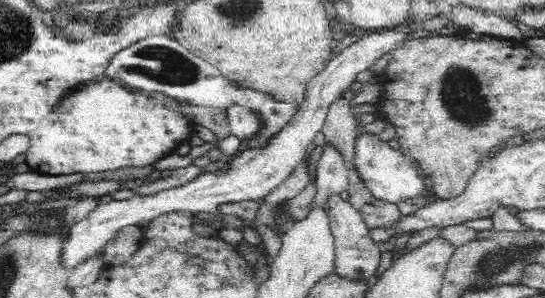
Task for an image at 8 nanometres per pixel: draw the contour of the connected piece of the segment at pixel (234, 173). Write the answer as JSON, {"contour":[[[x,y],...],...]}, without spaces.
{"contour":[[[410,21],[361,33],[356,43],[344,47],[335,57],[332,56],[328,63],[324,64],[322,71],[308,80],[301,102],[295,106],[295,112],[284,129],[270,139],[271,143],[264,150],[242,151],[232,159],[230,168],[226,172],[206,171],[190,183],[179,187],[164,189],[150,195],[132,195],[130,199],[112,200],[98,205],[85,219],[74,223],[70,228],[62,249],[64,266],[72,269],[84,261],[84,258],[96,253],[114,233],[120,232],[122,227],[141,226],[158,215],[164,215],[164,212],[189,211],[200,215],[216,212],[218,205],[223,203],[260,201],[262,197],[272,193],[280,183],[286,181],[294,171],[294,167],[304,159],[307,148],[314,144],[316,133],[322,129],[329,105],[342,97],[344,89],[350,87],[356,75],[370,69],[386,53],[406,45],[410,37],[413,37]]]}

